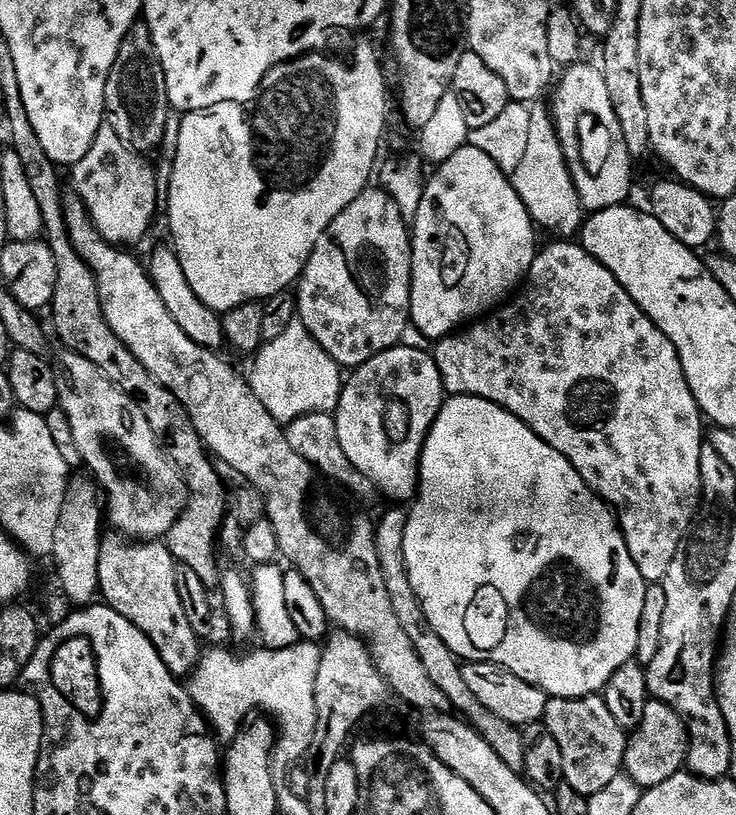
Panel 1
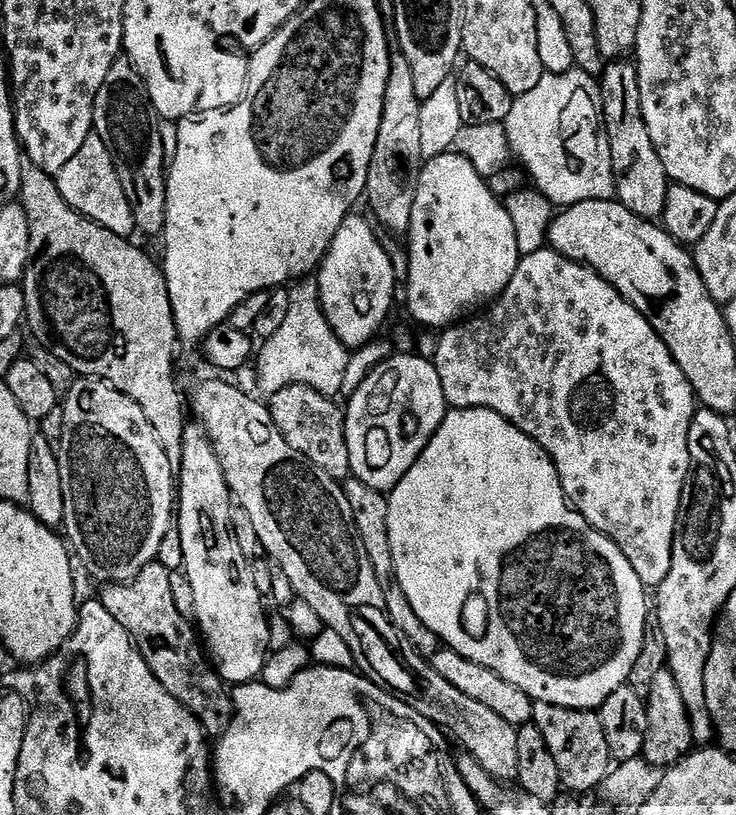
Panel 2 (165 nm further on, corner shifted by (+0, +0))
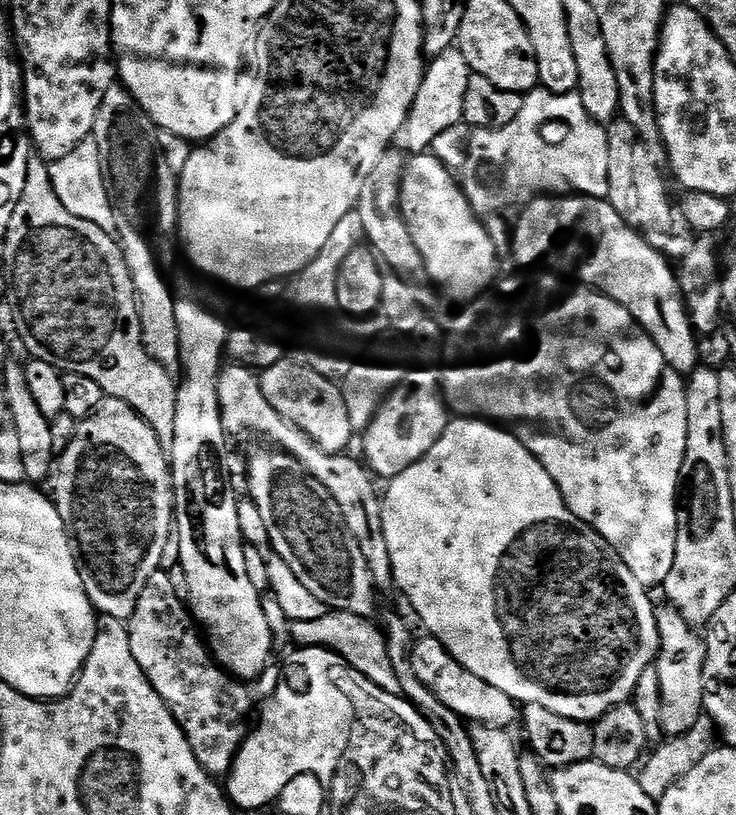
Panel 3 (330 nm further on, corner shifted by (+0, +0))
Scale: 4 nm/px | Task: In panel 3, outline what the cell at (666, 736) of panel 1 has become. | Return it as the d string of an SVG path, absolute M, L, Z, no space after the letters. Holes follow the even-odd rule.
M661 615L660 651L654 663L660 682L663 705L666 707L666 728L672 734L685 734L701 723L700 715L706 712L704 695L704 667L707 664L708 646L695 627L683 616Z

